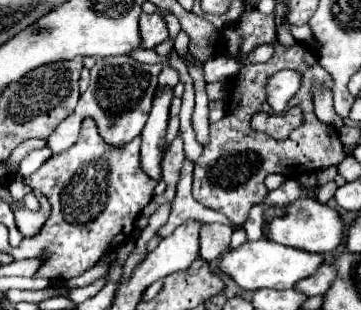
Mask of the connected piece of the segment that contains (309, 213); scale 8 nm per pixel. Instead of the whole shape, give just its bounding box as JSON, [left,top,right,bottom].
[266,198,344,252]

